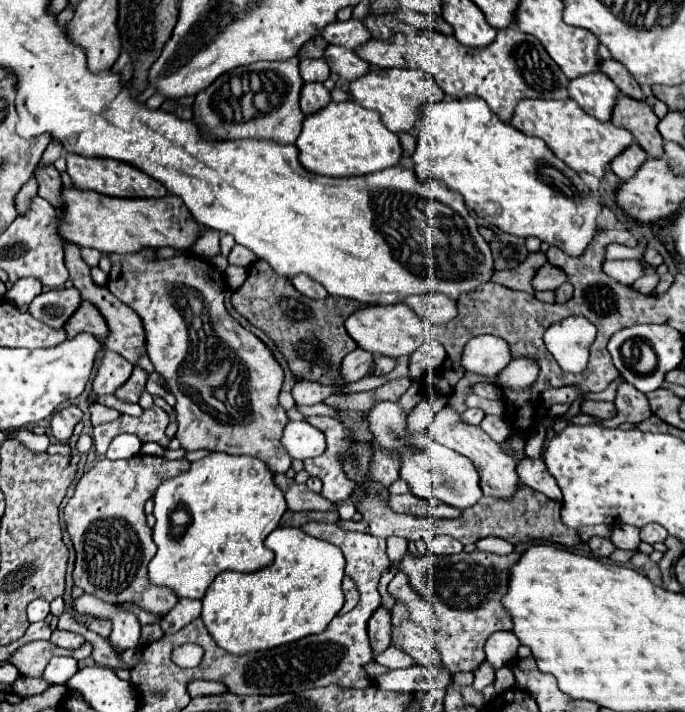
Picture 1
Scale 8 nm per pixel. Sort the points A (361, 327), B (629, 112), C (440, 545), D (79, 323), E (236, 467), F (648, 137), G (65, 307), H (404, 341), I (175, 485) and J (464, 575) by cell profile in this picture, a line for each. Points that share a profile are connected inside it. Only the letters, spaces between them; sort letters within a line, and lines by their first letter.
A H
B F
C
D
E I
G
J

